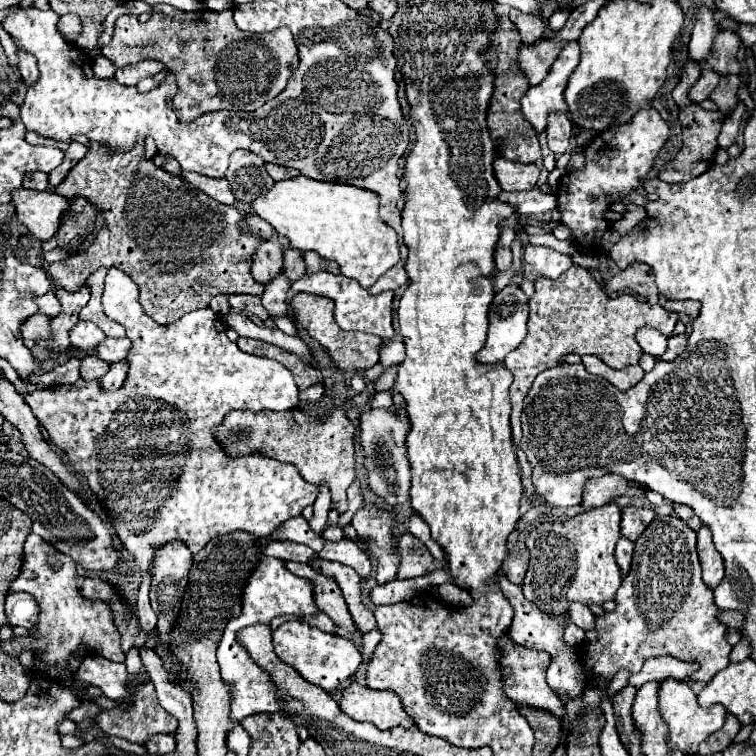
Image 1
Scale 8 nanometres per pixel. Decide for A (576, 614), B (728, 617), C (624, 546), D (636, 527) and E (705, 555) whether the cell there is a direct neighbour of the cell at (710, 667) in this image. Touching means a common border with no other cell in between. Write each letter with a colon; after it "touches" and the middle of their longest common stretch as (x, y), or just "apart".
A: touches (594, 625)
B: touches (720, 621)
C: touches (631, 561)
D: touches (644, 529)
E: touches (700, 564)

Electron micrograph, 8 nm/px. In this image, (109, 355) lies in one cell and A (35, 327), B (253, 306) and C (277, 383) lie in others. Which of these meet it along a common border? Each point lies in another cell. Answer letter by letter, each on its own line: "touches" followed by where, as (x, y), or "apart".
A: apart
B: apart
C: touches (130, 346)

